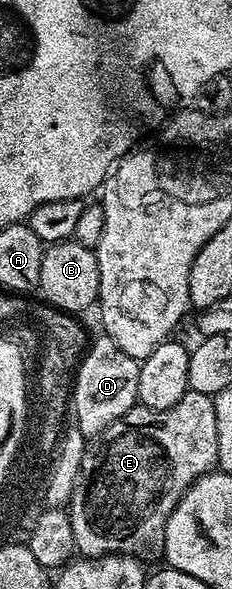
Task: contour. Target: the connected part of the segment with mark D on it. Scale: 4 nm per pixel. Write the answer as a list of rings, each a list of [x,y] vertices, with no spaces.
[[[100,337],[88,346],[83,360],[79,362],[79,369],[75,372],[75,386],[73,388],[73,415],[74,426],[81,429],[81,433],[88,437],[100,435],[109,425],[113,425],[129,409],[139,403],[137,393],[137,377],[139,376],[140,360],[129,357],[112,339]]]

